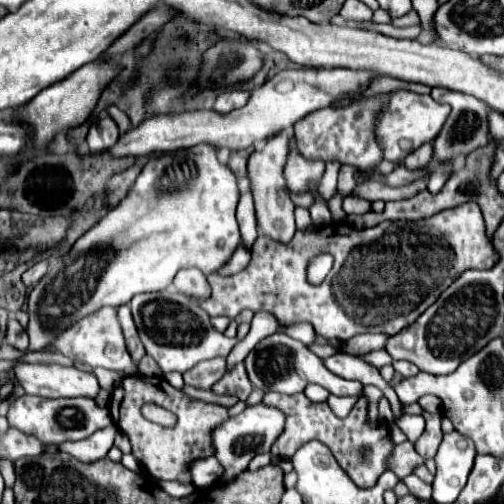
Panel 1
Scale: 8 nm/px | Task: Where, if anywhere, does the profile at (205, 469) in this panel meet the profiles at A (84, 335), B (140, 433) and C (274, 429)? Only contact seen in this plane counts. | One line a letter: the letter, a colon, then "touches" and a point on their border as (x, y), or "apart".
A: apart
B: touches (196, 460)
C: touches (222, 466)

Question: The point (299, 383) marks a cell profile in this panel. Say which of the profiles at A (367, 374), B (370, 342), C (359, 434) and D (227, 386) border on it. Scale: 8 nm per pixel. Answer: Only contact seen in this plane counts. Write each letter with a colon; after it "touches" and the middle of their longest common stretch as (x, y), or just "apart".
A: touches (341, 376)
B: apart
C: touches (284, 393)
D: touches (247, 375)

